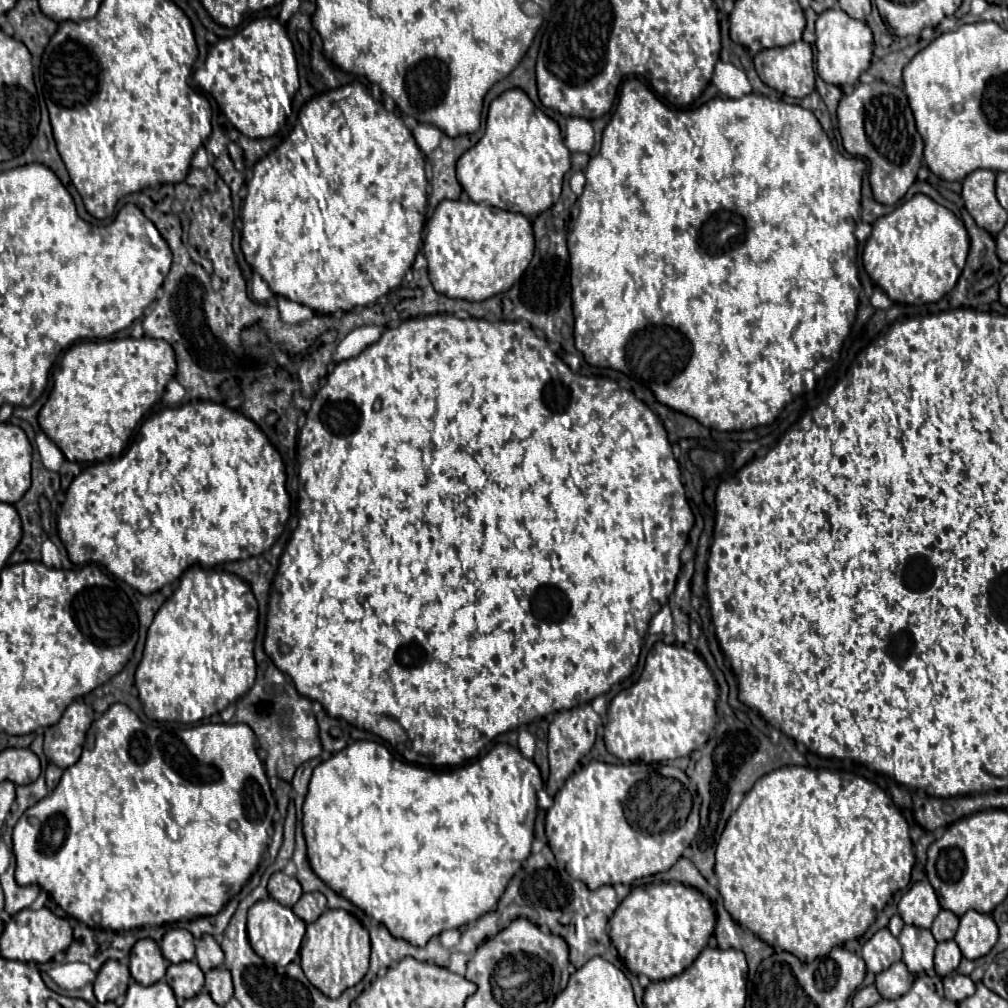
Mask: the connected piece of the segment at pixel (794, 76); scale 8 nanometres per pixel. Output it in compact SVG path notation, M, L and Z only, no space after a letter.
M805 41L763 49L753 61L761 81L779 93L801 99L815 89L813 51Z

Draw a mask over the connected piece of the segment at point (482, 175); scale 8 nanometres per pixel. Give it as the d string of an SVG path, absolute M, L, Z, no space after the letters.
M509 89L489 105L485 135L457 161L457 179L473 203L487 203L505 211L521 213L525 217L535 217L547 211L557 201L563 177L569 167L571 153L567 153L567 147L563 145L559 125L541 109L537 109L525 91Z

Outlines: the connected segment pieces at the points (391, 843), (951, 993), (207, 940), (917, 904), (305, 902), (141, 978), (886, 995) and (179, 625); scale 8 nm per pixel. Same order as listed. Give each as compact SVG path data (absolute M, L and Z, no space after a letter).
M355 741L353 745L345 747L343 751L335 753L331 759L323 761L313 769L313 777L309 781L309 791L303 803L303 835L307 843L307 861L313 873L331 887L339 897L349 899L355 907L365 911L369 917L379 921L389 929L395 939L405 939L411 945L423 947L431 937L439 935L445 929L457 929L465 923L479 919L485 913L497 909L497 901L503 895L511 877L521 869L523 861L531 853L531 841L535 835L535 819L537 817L537 792L544 788L544 781L537 765L521 755L519 749L511 745L499 743L481 759L451 767L447 773L423 769L405 761L395 759L389 749L375 741Z
M955 971L943 979L943 989L945 989L945 997L949 1001L961 1003L963 999L967 999L975 993L975 983L967 975L959 975Z
M203 935L201 939L197 939L195 947L197 947L197 963L203 973L207 973L209 969L215 969L223 963L223 951L211 935Z
M919 881L901 897L897 911L905 925L929 929L933 919L941 911L941 907L939 907L939 901L937 901L937 895L935 895L931 883Z
M303 893L301 899L293 905L293 913L305 923L313 923L327 909L327 899L321 893Z
M141 939L131 951L131 977L141 985L153 985L165 977L169 963L159 953L159 947L153 939Z
M899 961L877 975L875 987L879 989L883 999L895 999L895 997L901 997L903 993L907 993L907 989L911 989L913 979L915 977L907 971L903 961Z
M191 567L187 573L183 573L179 589L155 613L155 619L147 631L143 659L134 676L145 715L153 721L195 725L201 719L221 713L229 703L247 693L247 689L251 689L251 681L255 681L255 635L257 601L251 587L233 573L215 573L201 567Z

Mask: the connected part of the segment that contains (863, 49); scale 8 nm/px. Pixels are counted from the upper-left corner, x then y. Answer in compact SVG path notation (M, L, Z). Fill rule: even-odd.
M841 9L823 11L815 23L817 73L829 85L855 85L863 71L867 71L873 57L873 35L867 23L847 17Z

